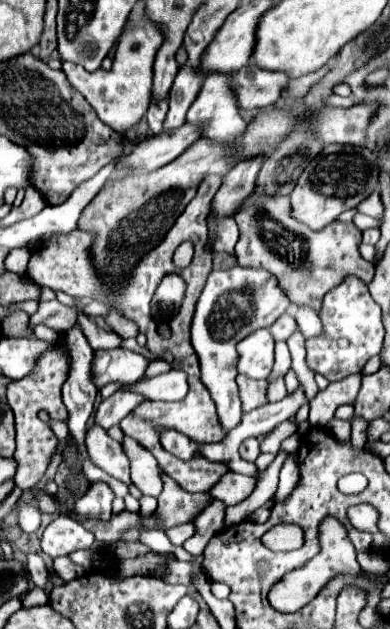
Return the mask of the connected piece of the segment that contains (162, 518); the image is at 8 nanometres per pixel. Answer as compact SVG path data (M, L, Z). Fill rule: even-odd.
M163 475L163 493L159 495L159 507L157 511L149 515L139 517L139 527L129 527L121 533L121 541L139 541L143 531L159 529L167 531L175 525L191 523L211 501L213 497L209 493L187 493L185 489L179 489L175 481L171 481L167 475Z

